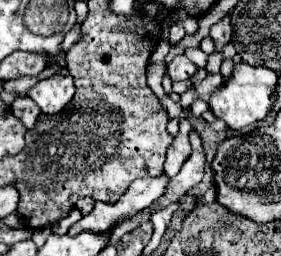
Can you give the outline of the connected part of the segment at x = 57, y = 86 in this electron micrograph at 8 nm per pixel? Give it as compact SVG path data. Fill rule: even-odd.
M53 74L45 80L39 80L27 92L27 96L37 102L37 106L41 108L43 114L61 112L67 106L67 102L71 102L73 94L75 94L75 84L69 74L67 76Z

